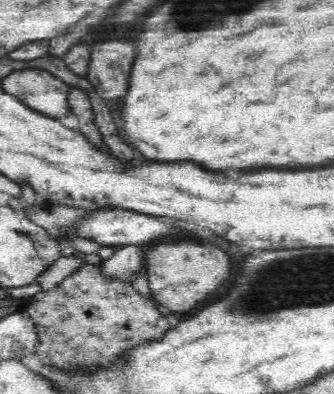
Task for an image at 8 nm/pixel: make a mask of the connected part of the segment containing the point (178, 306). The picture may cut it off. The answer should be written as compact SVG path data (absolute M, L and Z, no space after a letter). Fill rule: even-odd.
M190 240L170 242L170 244L156 244L144 250L144 268L148 274L148 286L153 300L160 302L164 308L172 312L192 312L198 310L202 302L206 302L214 290L224 288L226 280L232 276L234 258L230 258L224 250L212 244L200 244Z

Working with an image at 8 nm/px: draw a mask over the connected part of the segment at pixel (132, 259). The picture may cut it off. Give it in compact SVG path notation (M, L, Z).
M115 246L115 253L108 259L102 260L103 273L111 277L117 277L131 284L132 279L141 269L142 255L138 252L138 246Z

